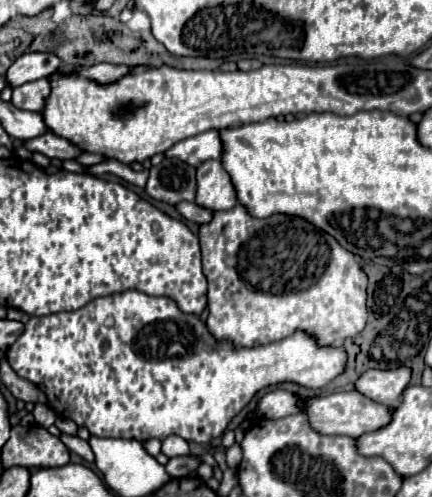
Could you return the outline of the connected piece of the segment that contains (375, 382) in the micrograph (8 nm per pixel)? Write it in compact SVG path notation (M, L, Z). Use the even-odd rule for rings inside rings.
M397 367L397 369L369 369L363 373L355 387L365 397L383 403L383 405L395 405L401 393L407 389L411 381L411 369L409 367Z

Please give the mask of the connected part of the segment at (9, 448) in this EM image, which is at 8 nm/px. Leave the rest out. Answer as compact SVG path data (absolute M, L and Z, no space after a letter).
M15 425L11 429L11 439L3 447L1 459L5 469L15 465L29 469L61 467L69 461L69 449L59 437L53 437L43 427L31 427L25 431L23 427Z

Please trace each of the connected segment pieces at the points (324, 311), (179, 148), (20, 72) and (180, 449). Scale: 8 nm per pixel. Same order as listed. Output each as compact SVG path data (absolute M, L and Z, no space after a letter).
M237 203L229 211L213 211L211 221L199 227L199 243L203 273L209 281L207 327L217 339L233 341L235 347L255 347L285 339L301 329L315 335L321 345L335 345L365 329L369 317L365 271L353 253L313 223L281 213L257 219Z
M211 129L211 131L205 131L197 137L189 137L185 141L179 141L165 155L167 157L179 157L181 161L185 161L189 165L201 165L207 159L219 159L223 153L219 133L221 131Z
M25 53L7 71L7 81L11 87L19 87L29 81L37 81L53 75L61 65L55 53Z
M169 435L169 437L163 441L161 451L163 451L167 457L181 457L181 455L189 455L189 443L187 443L183 437Z

